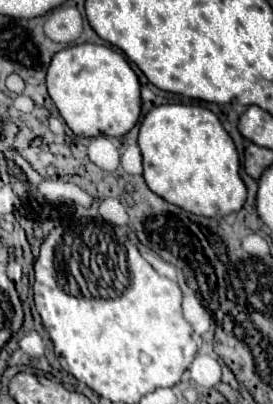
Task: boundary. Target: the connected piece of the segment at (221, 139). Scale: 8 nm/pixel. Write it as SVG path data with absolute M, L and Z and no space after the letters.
M183 104L153 108L141 122L139 148L147 186L167 202L207 218L223 218L245 204L247 188L239 176L237 148L211 110Z

